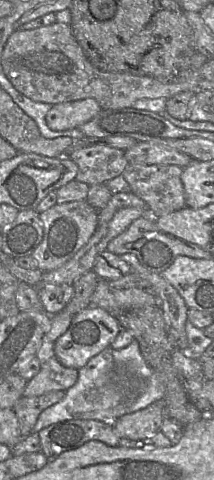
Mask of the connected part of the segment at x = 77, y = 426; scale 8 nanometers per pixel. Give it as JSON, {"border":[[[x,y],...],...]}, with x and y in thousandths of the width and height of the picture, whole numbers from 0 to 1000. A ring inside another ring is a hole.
{"border":[[[336,873],[201,892],[178,906],[192,942],[229,956],[425,917],[463,917],[509,929],[565,925],[528,883],[458,875]]]}

